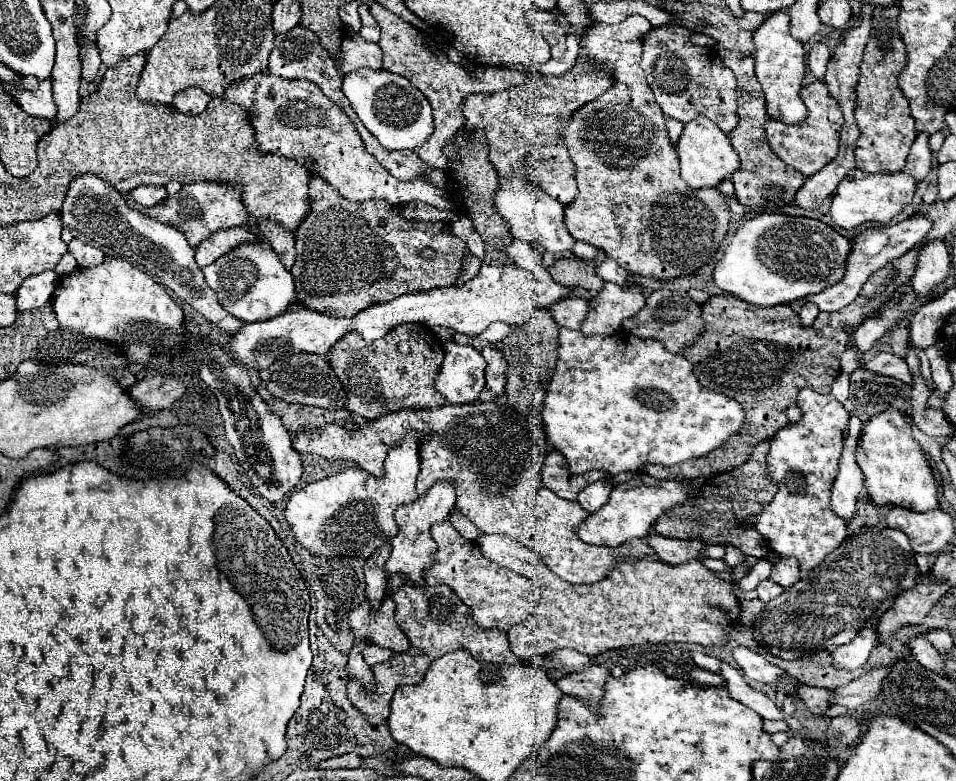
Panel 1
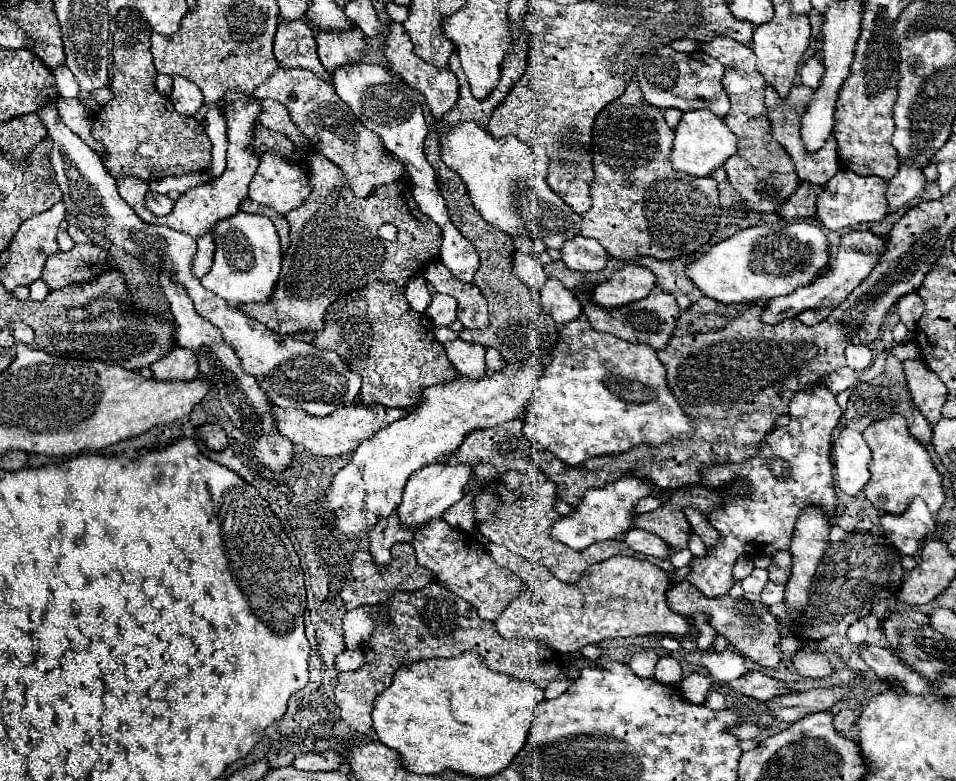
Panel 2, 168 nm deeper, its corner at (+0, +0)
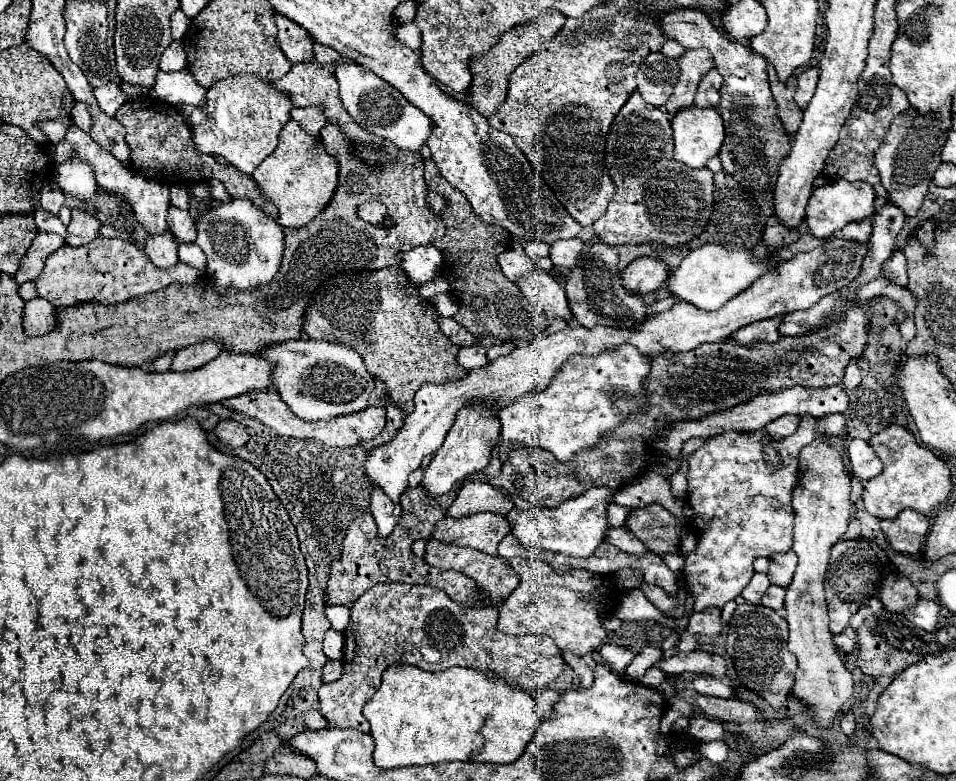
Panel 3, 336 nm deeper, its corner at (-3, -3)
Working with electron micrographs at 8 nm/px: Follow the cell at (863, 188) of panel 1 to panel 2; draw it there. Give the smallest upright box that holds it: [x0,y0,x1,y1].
[816,170,888,232]

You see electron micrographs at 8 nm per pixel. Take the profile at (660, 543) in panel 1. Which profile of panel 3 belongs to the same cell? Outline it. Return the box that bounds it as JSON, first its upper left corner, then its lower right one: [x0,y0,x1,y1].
[605,527,647,555]

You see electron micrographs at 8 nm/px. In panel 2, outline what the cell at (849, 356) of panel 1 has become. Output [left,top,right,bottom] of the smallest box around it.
[846,344,872,370]

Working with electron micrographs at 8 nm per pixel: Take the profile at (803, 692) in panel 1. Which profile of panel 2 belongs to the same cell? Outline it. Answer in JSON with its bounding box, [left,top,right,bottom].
[730,672,792,700]

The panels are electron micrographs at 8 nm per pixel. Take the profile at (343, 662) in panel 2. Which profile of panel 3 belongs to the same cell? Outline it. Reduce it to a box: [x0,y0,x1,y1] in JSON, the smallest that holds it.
[323,661,343,683]

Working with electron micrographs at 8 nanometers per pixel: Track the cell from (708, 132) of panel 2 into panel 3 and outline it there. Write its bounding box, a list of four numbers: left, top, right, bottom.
[671,107,725,169]

